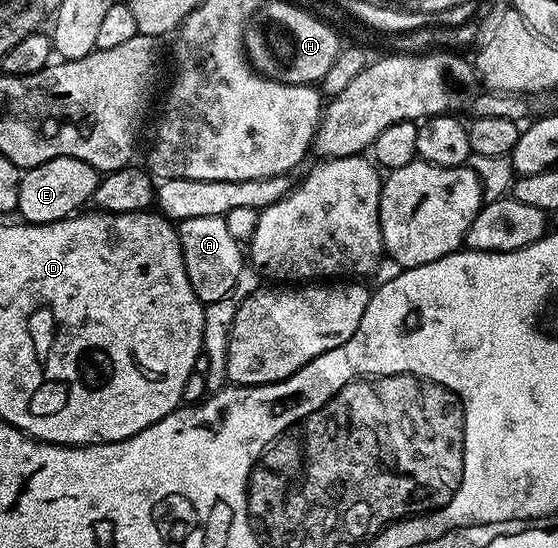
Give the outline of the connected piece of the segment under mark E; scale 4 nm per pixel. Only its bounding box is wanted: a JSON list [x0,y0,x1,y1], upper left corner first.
[17,156,100,224]

